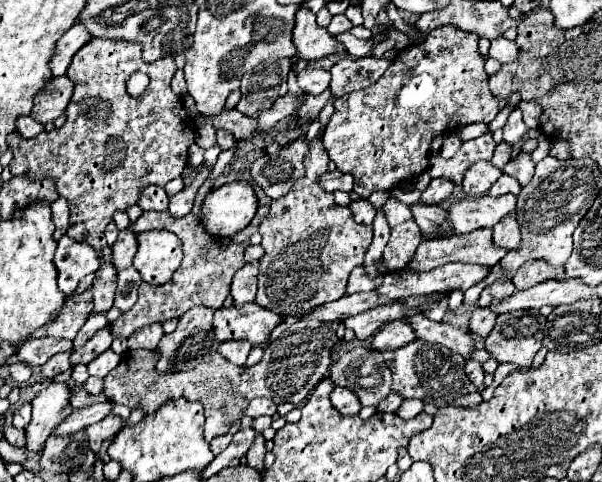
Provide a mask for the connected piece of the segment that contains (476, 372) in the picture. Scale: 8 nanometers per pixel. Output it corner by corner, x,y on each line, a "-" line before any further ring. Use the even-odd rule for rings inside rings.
469,360
467,366
465,366
465,372
467,372
469,380
471,380
479,390
483,390
483,376
485,376
485,372
483,372
483,368
481,368
481,362

